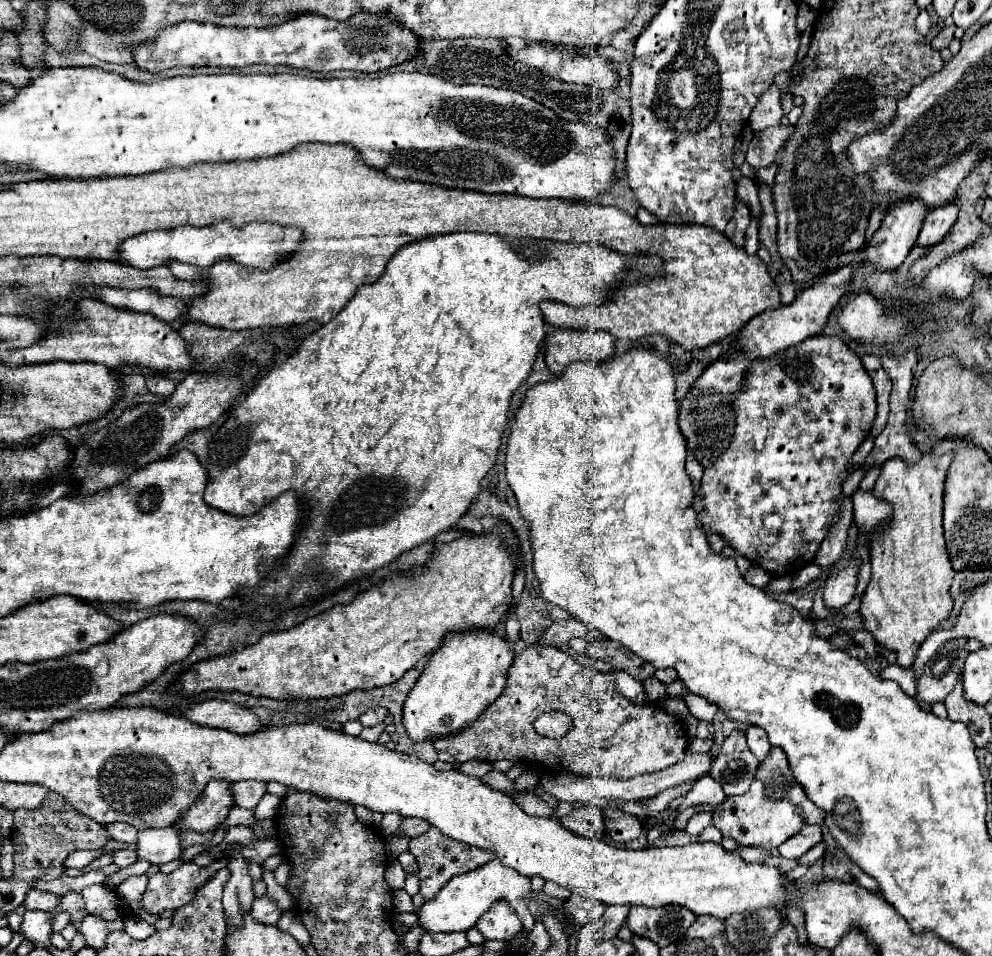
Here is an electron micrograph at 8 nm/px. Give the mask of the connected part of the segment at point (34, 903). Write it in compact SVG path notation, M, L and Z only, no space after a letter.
M30 888L30 892L26 892L24 898L24 906L28 910L54 910L58 908L62 896L52 894L52 892L42 892L38 888Z

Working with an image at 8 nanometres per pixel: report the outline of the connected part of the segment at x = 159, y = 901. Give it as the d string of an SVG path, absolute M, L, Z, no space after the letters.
M214 860L206 868L200 868L194 862L184 862L170 874L156 872L148 880L142 904L152 914L160 914L162 910L178 910L192 900L196 886L212 878L212 874L216 874L220 868L224 868L224 860Z

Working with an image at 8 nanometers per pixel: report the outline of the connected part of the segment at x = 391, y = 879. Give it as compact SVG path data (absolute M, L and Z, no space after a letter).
M392 860L390 866L388 866L388 870L386 870L386 882L390 884L390 888L392 890L404 888L404 876L406 876L406 872L400 866L400 862L398 860Z

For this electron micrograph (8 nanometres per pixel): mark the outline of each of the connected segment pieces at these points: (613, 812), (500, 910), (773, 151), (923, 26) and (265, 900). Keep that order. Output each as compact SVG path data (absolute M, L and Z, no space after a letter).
M608 808L604 812L604 816L606 816L608 836L614 842L630 842L630 840L638 838L644 830L642 822L636 816L630 816L618 808Z
M496 902L488 914L482 914L476 928L482 932L486 940L508 940L514 938L522 930L520 918L510 910L506 902Z
M772 126L756 132L748 146L746 162L756 170L772 164L778 156L778 150L784 146L790 134L792 134L790 126Z
M926 9L920 10L919 16L915 21L915 26L918 32L925 36L931 29L932 22L931 17Z
M264 894L260 898L254 898L252 916L264 924L276 924L278 918L282 916L282 910L276 906L276 902L268 894Z

